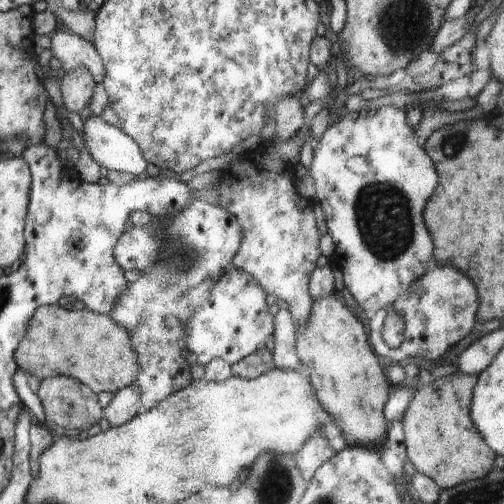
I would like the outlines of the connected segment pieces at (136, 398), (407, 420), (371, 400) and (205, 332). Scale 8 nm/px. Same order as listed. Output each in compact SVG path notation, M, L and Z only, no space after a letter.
M136 384L123 388L103 408L103 416L108 419L112 427L119 427L130 422L138 413L142 412L143 404L140 395Z
M458 371L423 385L413 392L402 418L405 445L414 468L434 480L440 490L484 479L492 470L496 454L486 446L476 424L472 424L470 400L474 398L476 384L478 376Z
M330 293L328 296L314 300L310 316L305 323L298 325L298 355L307 368L307 375L316 394L320 396L320 404L324 404L326 412L334 416L344 436L348 447L354 445L366 445L367 447L379 447L384 439L390 425L382 414L382 408L388 400L388 380L384 378L382 366L378 362L375 350L370 348L368 338L364 334L362 324L356 320L356 316L340 302L337 293Z
M240 269L228 272L228 276L224 276L220 284L216 284L210 300L196 306L194 312L196 316L192 316L189 321L187 345L194 355L195 364L206 366L214 359L224 359L232 364L245 356L260 352L263 348L268 348L268 344L272 344L272 340L275 339L276 315L272 315L272 304L268 304L268 292L250 274Z

